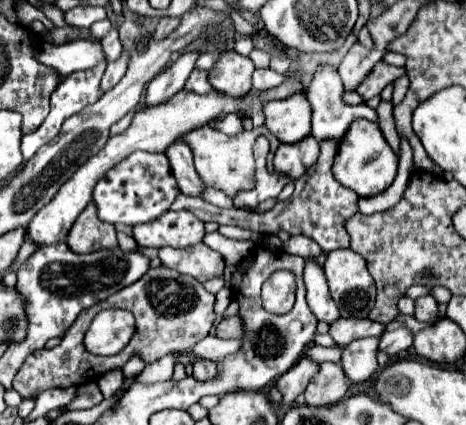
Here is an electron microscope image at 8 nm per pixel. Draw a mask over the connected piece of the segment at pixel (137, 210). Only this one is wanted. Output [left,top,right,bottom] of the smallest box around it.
[93,152,179,224]

